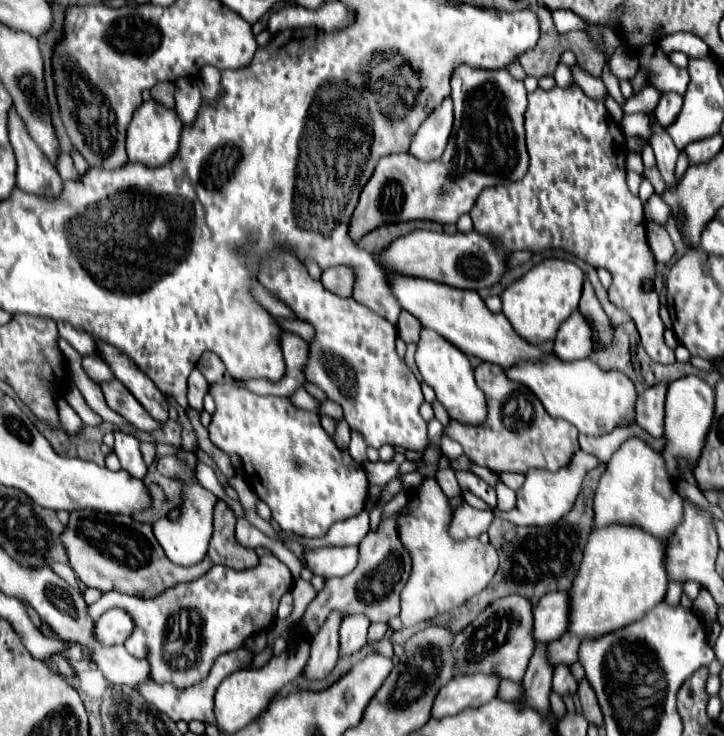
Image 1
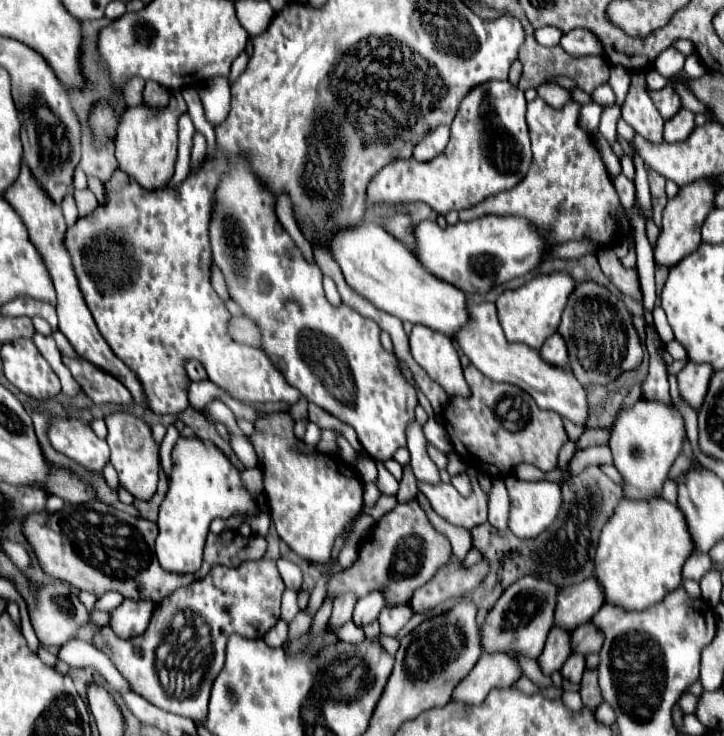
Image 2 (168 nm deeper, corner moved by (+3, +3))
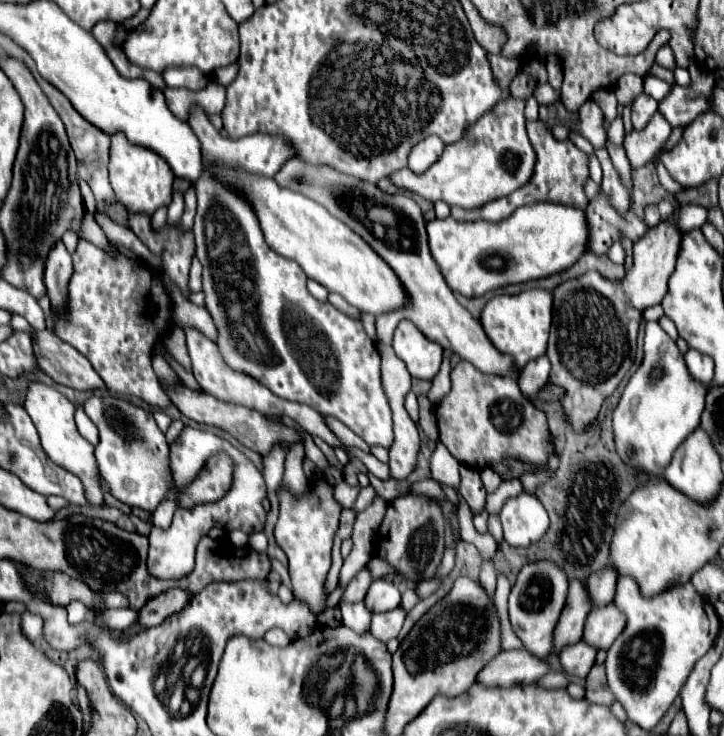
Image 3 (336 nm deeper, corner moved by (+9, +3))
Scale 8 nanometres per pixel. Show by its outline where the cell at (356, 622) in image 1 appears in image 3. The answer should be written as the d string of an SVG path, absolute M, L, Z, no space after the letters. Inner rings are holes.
M376 579L368 593L366 593L366 607L372 611L372 613L380 613L380 611L392 611L400 605L400 591L384 581L384 579Z

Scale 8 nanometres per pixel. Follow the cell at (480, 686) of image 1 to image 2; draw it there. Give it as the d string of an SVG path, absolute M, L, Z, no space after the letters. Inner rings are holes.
M506 653L482 655L474 669L456 685L452 691L452 701L480 705L490 689L494 687L510 687L520 677L520 667L516 659Z

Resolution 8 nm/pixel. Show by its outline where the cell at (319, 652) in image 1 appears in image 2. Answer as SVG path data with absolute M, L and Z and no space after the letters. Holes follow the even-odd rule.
M344 593L344 595L336 597L336 601L332 605L332 615L328 619L328 629L338 629L346 621L350 621L354 605L356 605L356 597L352 593Z

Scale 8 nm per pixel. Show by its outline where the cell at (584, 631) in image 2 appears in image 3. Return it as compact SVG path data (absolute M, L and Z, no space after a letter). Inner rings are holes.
M614 603L604 607L594 607L586 619L584 641L596 649L608 649L622 633L624 625L626 617L622 617L620 609Z

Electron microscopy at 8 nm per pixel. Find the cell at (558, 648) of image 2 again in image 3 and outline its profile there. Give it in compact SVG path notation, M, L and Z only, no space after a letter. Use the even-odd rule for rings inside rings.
M570 581L566 607L554 629L554 651L556 653L560 653L562 647L580 641L584 623L590 611L592 611L592 601L590 601L590 595L586 593L584 581Z

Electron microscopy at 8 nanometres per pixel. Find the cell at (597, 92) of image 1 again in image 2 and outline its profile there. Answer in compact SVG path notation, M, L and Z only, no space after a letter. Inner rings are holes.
M604 83L604 85L600 85L598 89L594 89L594 93L592 93L592 101L600 103L600 105L614 105L614 93L612 93L610 85Z

